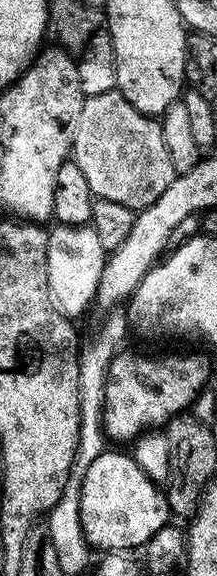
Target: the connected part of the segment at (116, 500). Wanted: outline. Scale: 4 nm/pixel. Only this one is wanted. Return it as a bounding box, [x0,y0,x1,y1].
[77,451,169,552]

